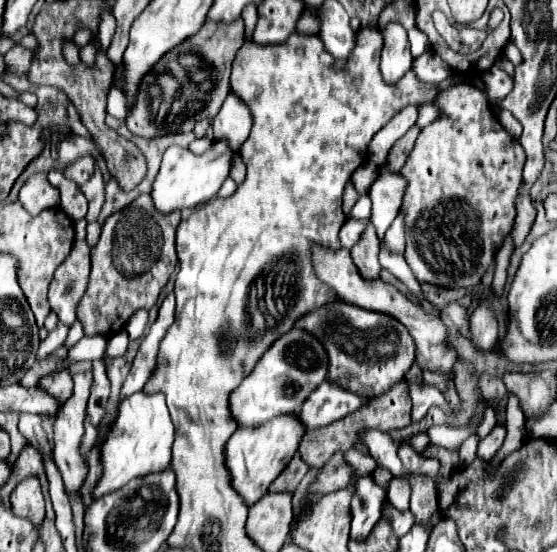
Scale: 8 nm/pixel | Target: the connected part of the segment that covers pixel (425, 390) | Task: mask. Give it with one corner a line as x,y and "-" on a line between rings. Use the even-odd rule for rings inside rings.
410,384
410,398
412,398
412,422
420,422
420,420
426,416
426,410
428,410
432,404
438,406
438,408
442,408
442,412
444,412
446,416
453,415
454,413
450,404
446,402
446,398
444,398
436,388
430,388
430,386
426,386
426,384
422,384
422,386

